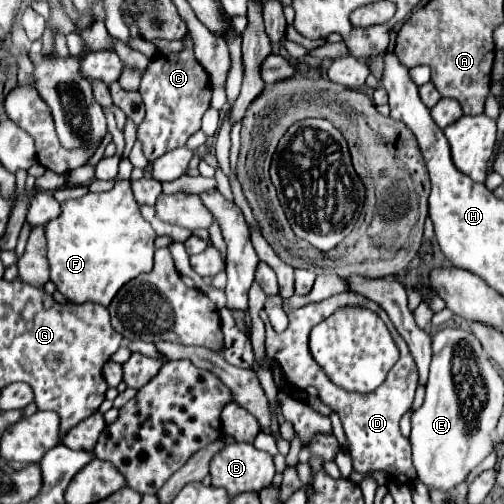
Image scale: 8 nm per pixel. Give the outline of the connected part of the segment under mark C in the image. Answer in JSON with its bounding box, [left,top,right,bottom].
[137,35,211,161]

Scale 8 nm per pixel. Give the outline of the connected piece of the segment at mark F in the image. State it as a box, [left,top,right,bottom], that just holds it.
[45,181,155,305]

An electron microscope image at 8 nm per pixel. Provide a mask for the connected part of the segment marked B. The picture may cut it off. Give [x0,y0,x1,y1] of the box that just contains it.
[211,443,273,497]

